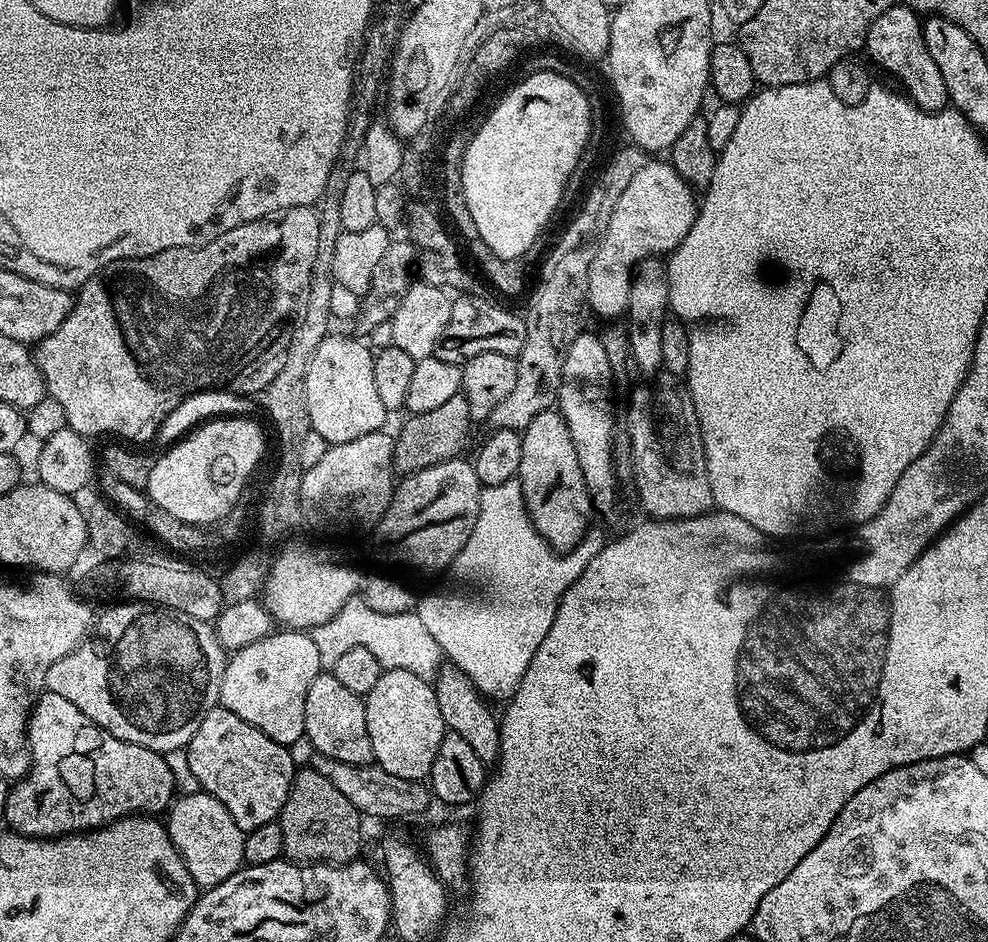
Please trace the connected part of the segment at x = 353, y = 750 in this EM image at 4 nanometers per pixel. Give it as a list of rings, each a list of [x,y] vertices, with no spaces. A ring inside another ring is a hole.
[[[320,671],[314,682],[310,682],[310,690],[306,690],[304,734],[307,743],[312,743],[321,756],[329,756],[347,764],[373,763],[370,730],[366,730],[364,701],[346,690],[346,686],[342,686],[342,682],[338,682],[338,678],[334,678],[331,671]]]

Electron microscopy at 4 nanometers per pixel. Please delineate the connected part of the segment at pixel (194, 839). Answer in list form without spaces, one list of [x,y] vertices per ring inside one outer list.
[[[203,790],[189,796],[181,795],[171,805],[167,816],[168,836],[176,847],[177,857],[182,861],[187,879],[191,883],[193,880],[197,889],[207,890],[218,886],[240,871],[245,863],[246,833],[238,826],[238,822],[234,822],[234,818],[230,818],[230,810],[226,810],[218,798]]]

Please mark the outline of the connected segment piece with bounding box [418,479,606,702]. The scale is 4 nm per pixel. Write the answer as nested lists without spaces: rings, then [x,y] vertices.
[[[519,479],[489,488],[481,487],[478,522],[474,522],[474,530],[470,530],[466,546],[462,546],[450,569],[456,588],[449,592],[432,592],[425,600],[423,597],[419,601],[418,613],[422,623],[430,630],[441,653],[471,678],[477,690],[489,701],[507,701],[520,688],[522,674],[526,674],[526,666],[530,666],[534,650],[538,650],[538,646],[542,646],[542,638],[550,634],[550,626],[554,626],[554,614],[564,592],[579,578],[582,570],[586,570],[590,558],[594,558],[605,543],[606,536],[592,526],[584,533],[578,547],[567,554],[558,554],[532,525]]]

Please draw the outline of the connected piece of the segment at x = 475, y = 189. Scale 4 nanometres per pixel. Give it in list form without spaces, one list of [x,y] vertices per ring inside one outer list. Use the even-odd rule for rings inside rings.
[[[541,70],[533,76],[525,78],[521,84],[516,84],[500,101],[496,104],[496,109],[485,118],[480,124],[480,129],[471,134],[467,141],[467,148],[464,151],[464,160],[461,162],[461,182],[464,191],[464,201],[470,210],[470,218],[474,218],[474,226],[478,226],[480,244],[498,254],[498,258],[507,260],[519,260],[527,257],[528,251],[536,244],[536,239],[540,236],[540,231],[552,220],[552,215],[556,212],[556,207],[564,200],[564,187],[570,178],[571,171],[577,166],[582,156],[583,148],[587,144],[588,135],[591,133],[594,121],[594,113],[588,102],[587,95],[580,89],[576,80],[563,76],[560,70]]]

